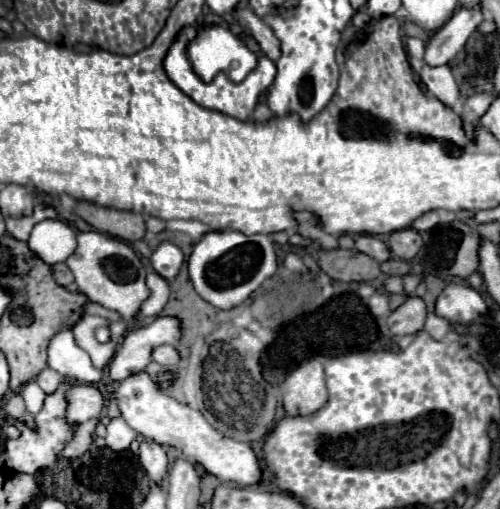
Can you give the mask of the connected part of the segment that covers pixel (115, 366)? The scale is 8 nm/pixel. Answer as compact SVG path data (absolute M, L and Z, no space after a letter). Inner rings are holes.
M156 317L150 325L132 329L124 343L116 349L116 355L110 361L110 377L122 381L136 371L142 371L152 359L152 351L160 345L176 345L182 335L182 321L178 317Z

